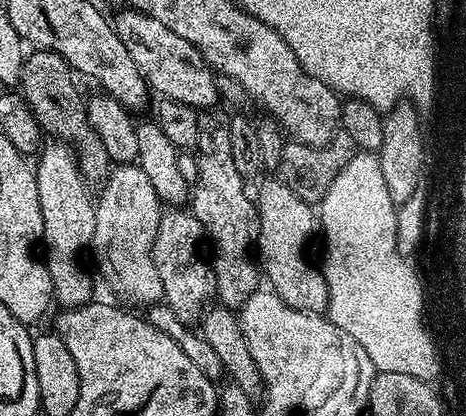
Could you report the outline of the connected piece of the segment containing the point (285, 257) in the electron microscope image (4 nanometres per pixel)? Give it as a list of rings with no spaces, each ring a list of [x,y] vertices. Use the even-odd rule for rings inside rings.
[[[268,176],[259,186],[264,190],[264,194],[255,191],[254,201],[256,212],[264,210],[264,234],[258,232],[256,237],[256,250],[258,251],[258,262],[262,267],[263,277],[268,278],[267,285],[271,287],[279,298],[286,305],[294,307],[295,310],[310,310],[320,312],[328,304],[328,283],[324,281],[323,273],[311,274],[308,271],[308,262],[304,259],[304,245],[308,242],[308,237],[318,226],[318,214],[309,203],[305,202],[300,206],[297,195],[292,198],[294,191],[288,194],[291,188],[286,187],[283,177]]]

